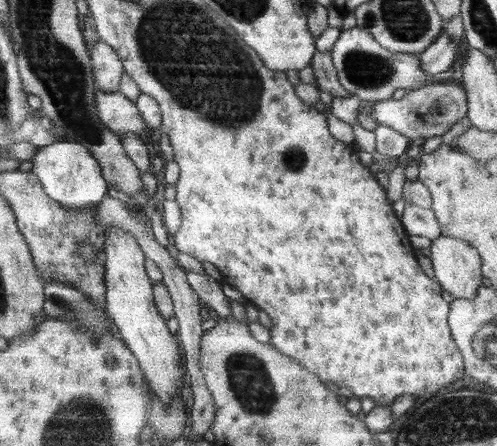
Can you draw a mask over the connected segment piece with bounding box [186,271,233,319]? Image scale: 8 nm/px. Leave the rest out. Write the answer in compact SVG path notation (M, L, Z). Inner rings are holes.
M186 271L189 284L195 292L198 292L202 306L209 306L221 319L233 319L229 312L230 300L221 292L220 282L215 281L209 275L199 275Z

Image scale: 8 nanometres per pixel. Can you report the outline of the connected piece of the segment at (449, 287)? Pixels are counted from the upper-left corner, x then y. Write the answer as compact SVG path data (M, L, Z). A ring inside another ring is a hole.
M439 235L430 242L434 280L453 298L471 300L481 285L481 259L478 252L458 238Z

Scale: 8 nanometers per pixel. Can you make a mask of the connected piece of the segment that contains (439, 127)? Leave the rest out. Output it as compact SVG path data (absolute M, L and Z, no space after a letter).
M450 81L429 84L405 93L398 100L389 98L386 101L374 101L370 116L378 125L387 125L409 140L440 136L453 123L466 116L466 96L461 86L453 85Z

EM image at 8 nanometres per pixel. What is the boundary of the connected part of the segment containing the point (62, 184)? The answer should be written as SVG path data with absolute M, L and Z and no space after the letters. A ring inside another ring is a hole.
M57 141L41 147L34 160L34 172L42 182L46 193L59 202L60 206L69 207L75 212L98 205L108 194L108 182L103 176L99 159L87 146L78 142Z

